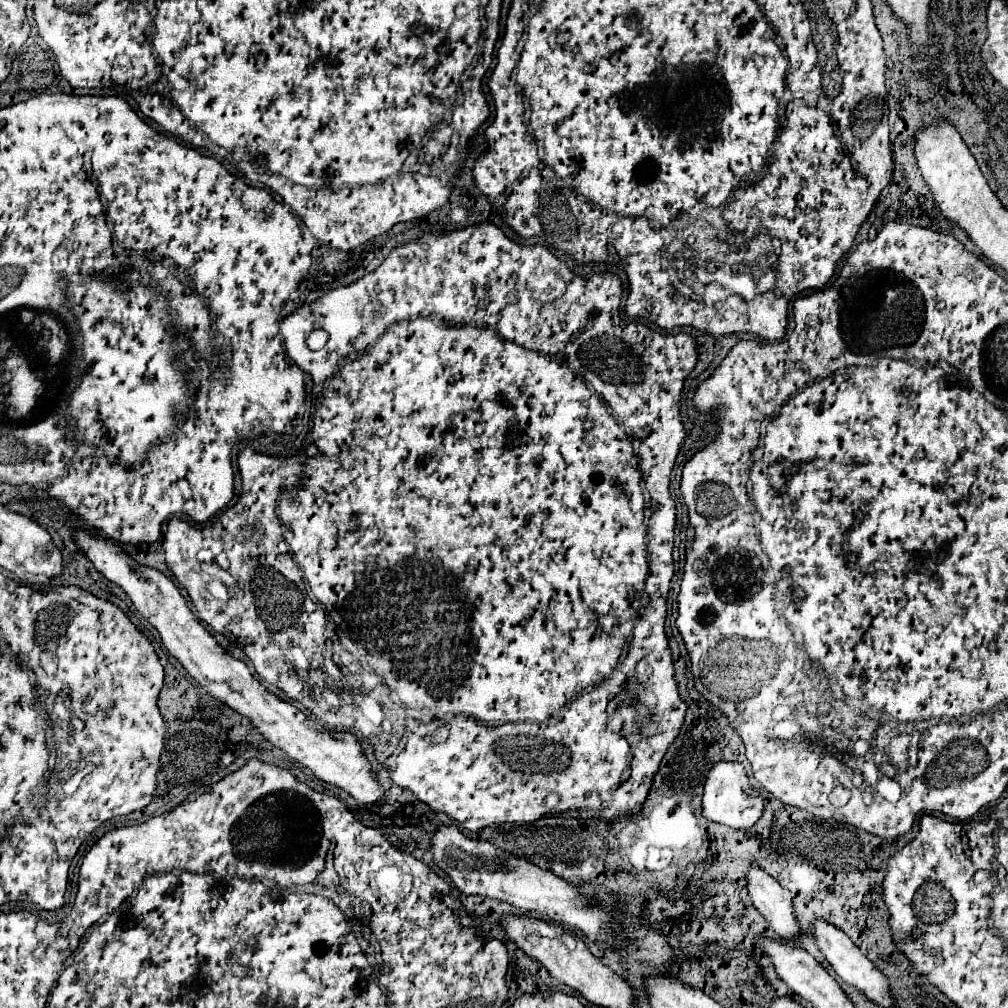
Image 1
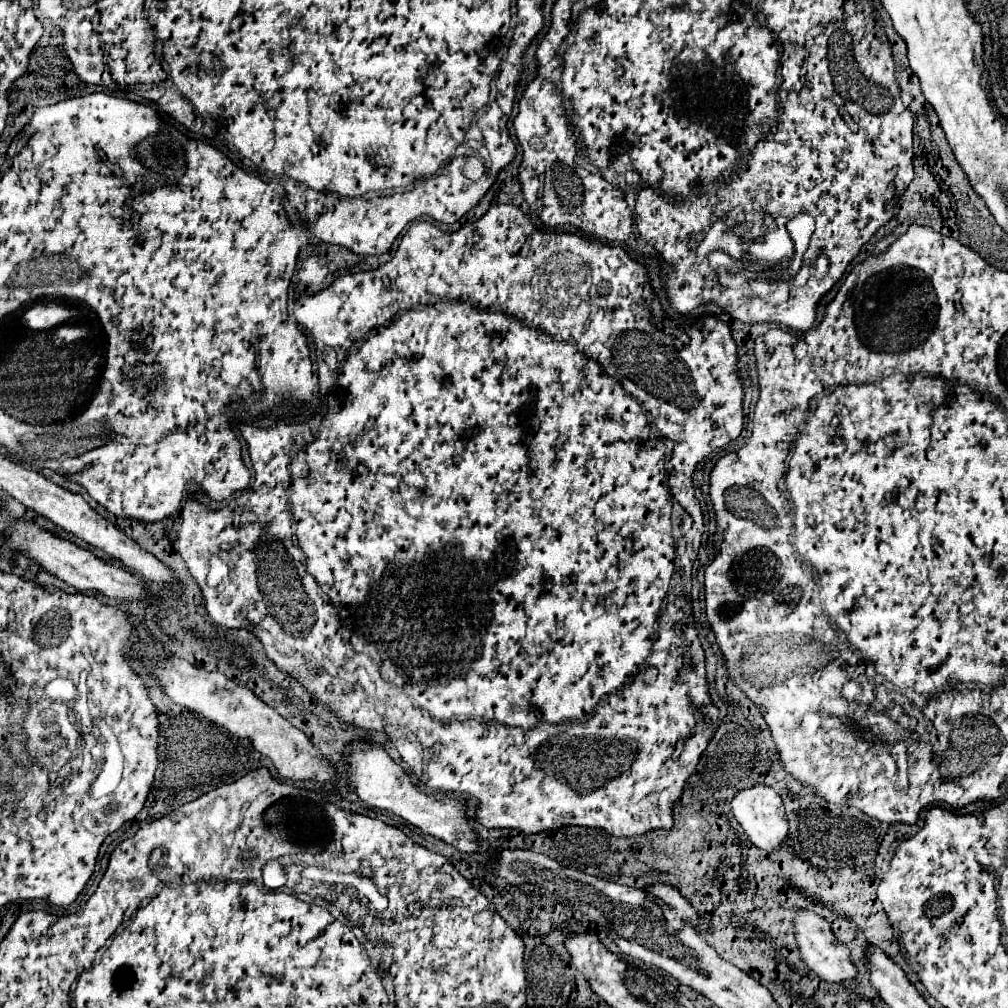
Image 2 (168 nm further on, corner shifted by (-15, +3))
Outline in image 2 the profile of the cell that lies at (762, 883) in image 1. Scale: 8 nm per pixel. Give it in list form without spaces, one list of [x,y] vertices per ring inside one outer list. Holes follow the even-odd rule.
[[[795,909],[793,927],[795,927],[795,937],[797,937],[801,959],[811,971],[815,971],[821,979],[831,981],[831,983],[845,983],[855,977],[855,965],[849,961],[847,947],[833,935],[829,923],[821,915],[815,915],[807,909]]]

